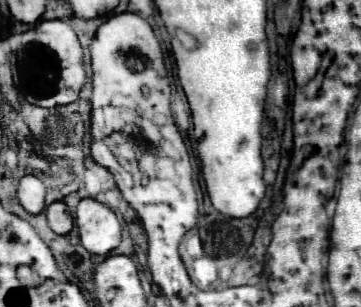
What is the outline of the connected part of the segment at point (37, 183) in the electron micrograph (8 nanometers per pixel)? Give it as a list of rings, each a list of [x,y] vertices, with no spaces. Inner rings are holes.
[[[24,176],[18,186],[18,200],[30,214],[40,214],[44,210],[46,188],[38,176]]]

